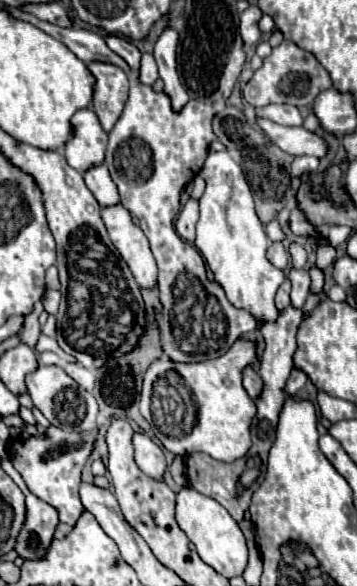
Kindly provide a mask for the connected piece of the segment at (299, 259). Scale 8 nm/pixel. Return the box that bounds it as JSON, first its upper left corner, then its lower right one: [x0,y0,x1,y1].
[289,242,307,268]

